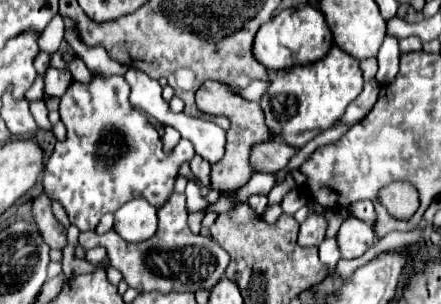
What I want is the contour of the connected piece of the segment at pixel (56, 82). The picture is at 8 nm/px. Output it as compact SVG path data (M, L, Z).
M49 68L47 74L45 74L45 94L49 96L57 96L61 98L65 94L65 90L69 88L71 84L71 70L65 68L65 70L57 70L57 68Z

